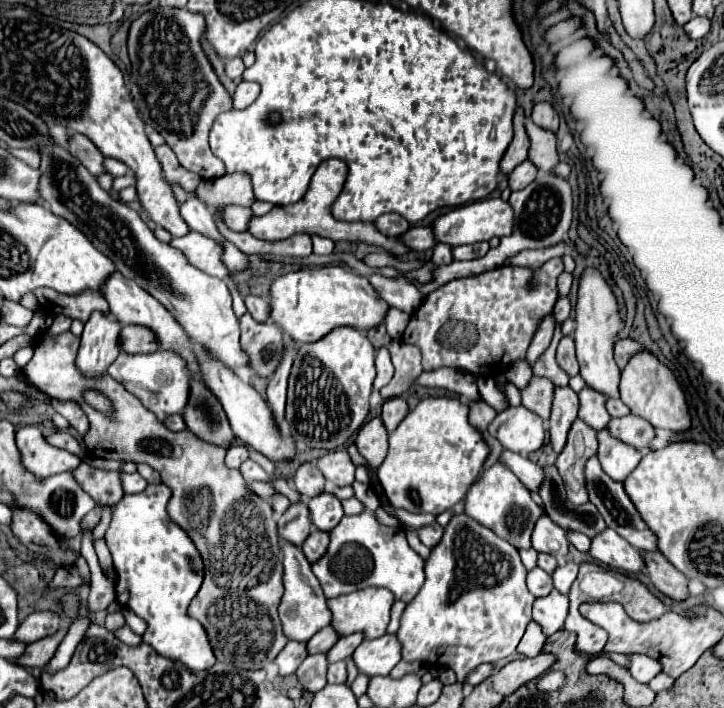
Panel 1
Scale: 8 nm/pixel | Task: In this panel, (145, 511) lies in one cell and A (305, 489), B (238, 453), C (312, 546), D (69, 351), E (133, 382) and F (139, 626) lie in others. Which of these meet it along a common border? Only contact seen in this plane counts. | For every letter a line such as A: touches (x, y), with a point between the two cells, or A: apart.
A: apart
B: apart
C: apart
D: touches (203, 571)
E: apart
F: touches (138, 616)

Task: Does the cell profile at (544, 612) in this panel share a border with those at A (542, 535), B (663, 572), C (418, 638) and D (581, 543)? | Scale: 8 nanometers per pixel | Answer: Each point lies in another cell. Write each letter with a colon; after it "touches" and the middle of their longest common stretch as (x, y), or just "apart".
A: apart
B: apart
C: touches (532, 608)
D: apart

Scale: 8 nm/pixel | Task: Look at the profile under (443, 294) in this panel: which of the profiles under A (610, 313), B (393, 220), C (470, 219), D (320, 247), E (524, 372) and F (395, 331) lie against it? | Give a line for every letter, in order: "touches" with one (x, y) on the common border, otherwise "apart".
A: apart
B: apart
C: apart
D: apart
E: touches (513, 363)
F: touches (406, 326)

